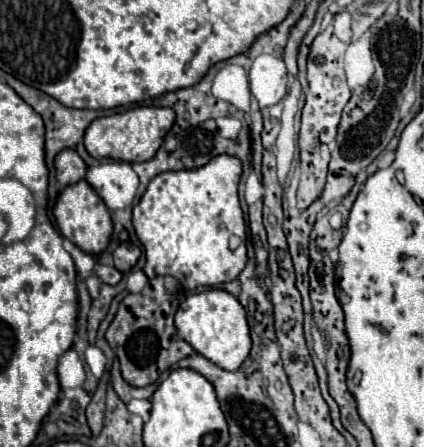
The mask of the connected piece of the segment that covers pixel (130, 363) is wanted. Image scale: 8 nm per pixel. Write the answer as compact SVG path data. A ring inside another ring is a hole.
M157 277L157 287L147 285L143 293L129 293L109 325L107 341L121 363L123 379L133 387L147 387L177 361L193 353L193 347L177 335L173 317L181 305L181 289L173 277Z

